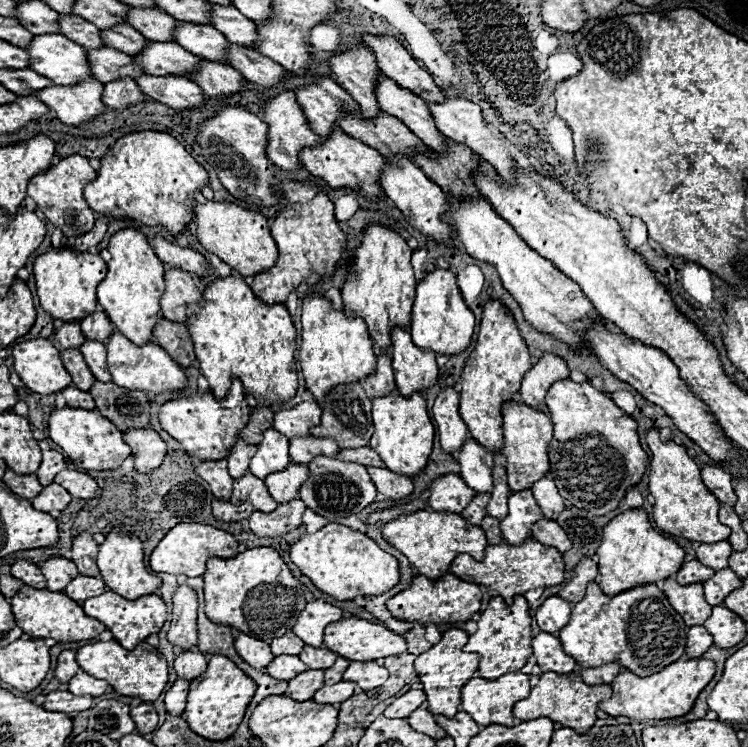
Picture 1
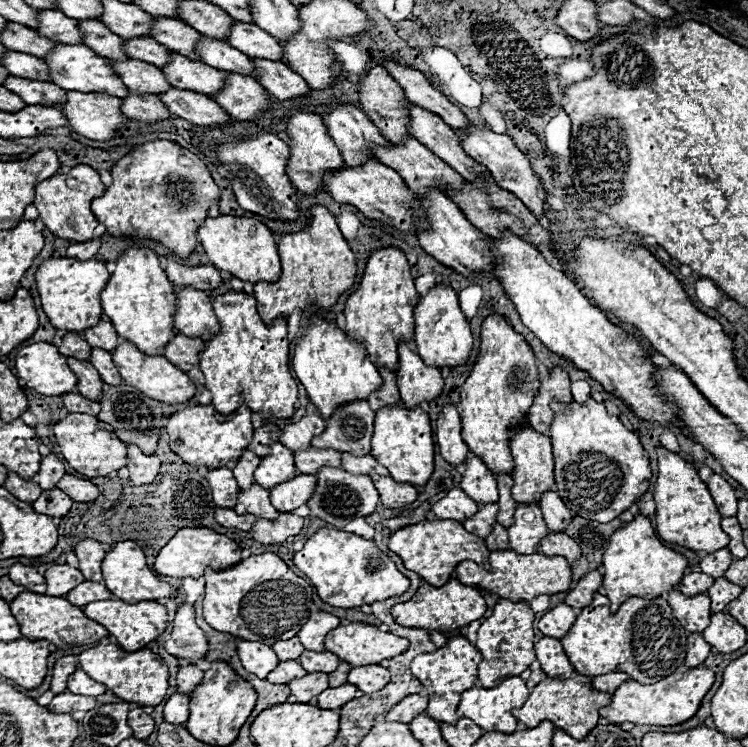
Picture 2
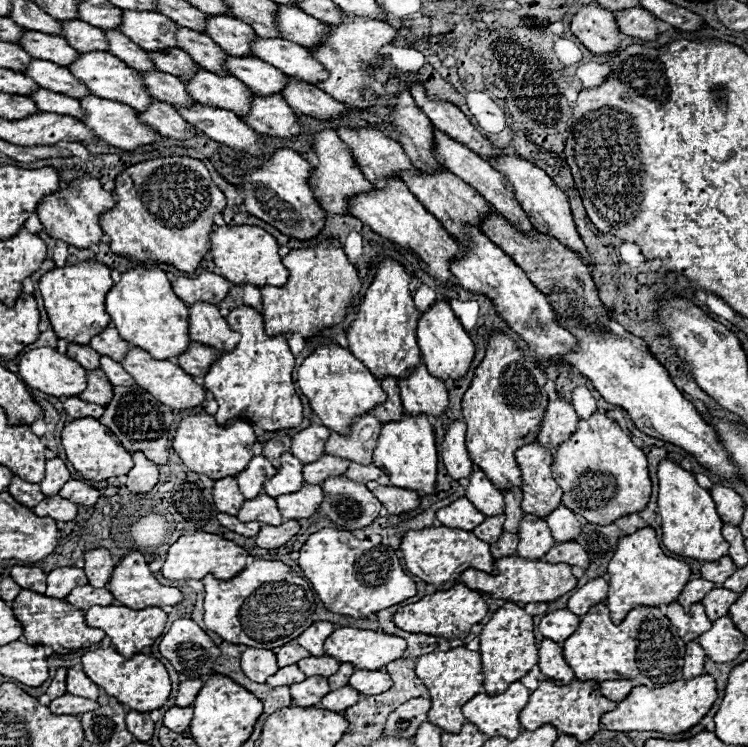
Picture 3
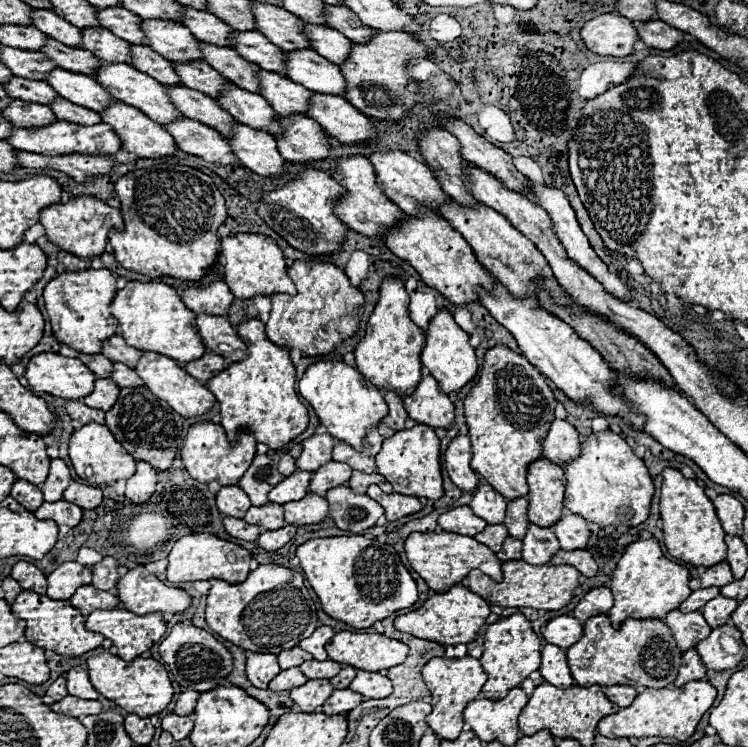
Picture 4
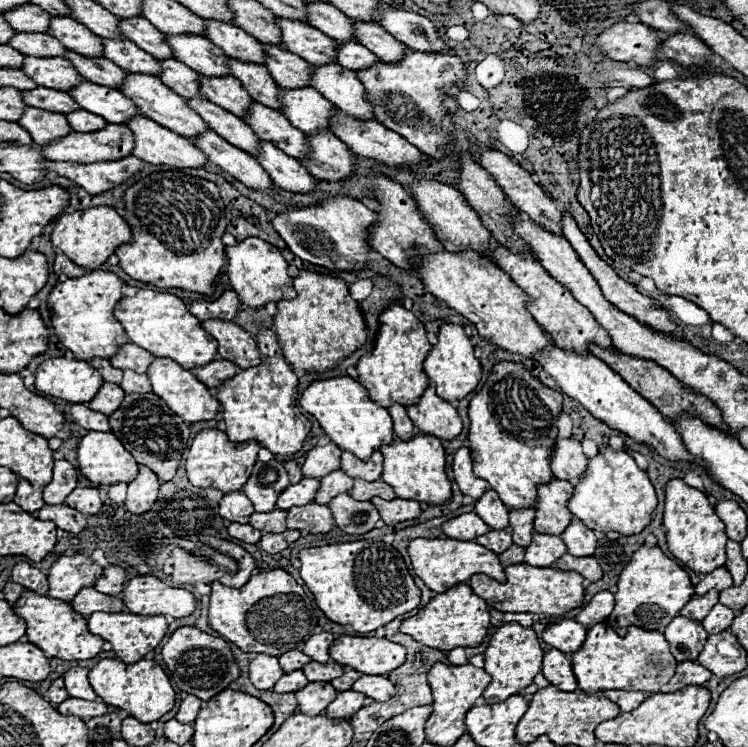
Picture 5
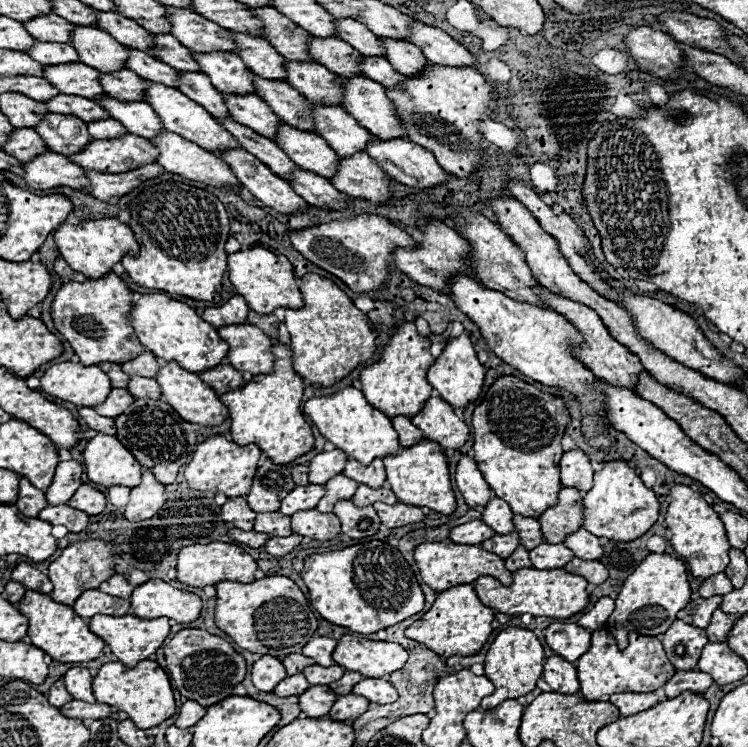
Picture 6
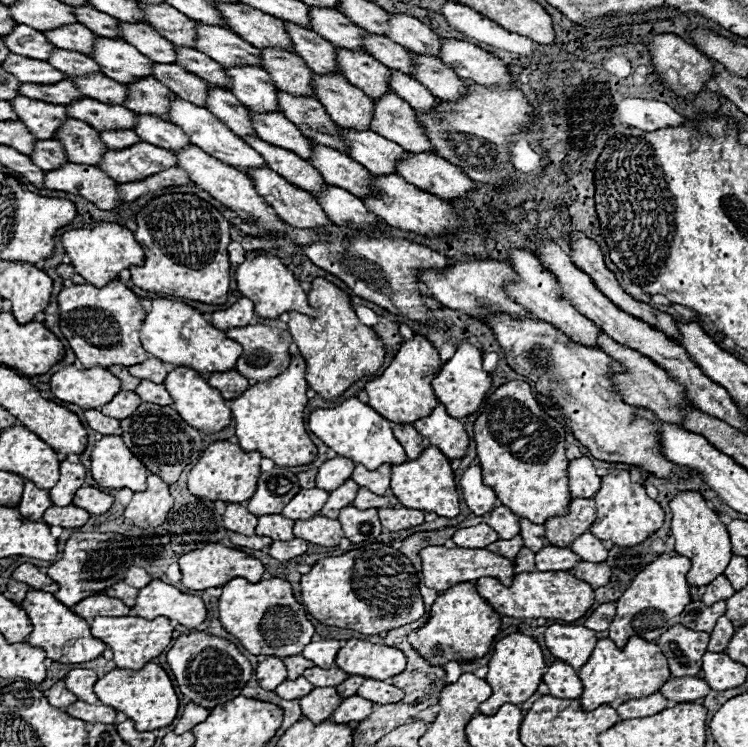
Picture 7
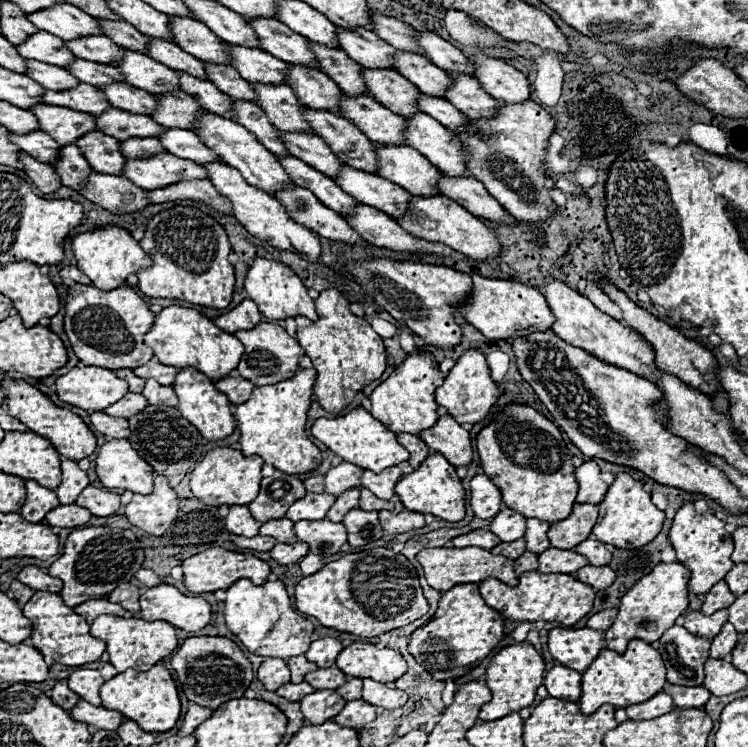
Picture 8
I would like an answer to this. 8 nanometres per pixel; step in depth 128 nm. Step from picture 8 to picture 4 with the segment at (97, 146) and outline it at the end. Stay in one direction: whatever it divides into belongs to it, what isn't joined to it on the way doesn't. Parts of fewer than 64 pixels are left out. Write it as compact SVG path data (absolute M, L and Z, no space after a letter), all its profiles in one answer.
M14 100L2 116L14 126L14 128L42 128L42 124L52 124L56 120L50 106L44 104L30 104L22 100Z

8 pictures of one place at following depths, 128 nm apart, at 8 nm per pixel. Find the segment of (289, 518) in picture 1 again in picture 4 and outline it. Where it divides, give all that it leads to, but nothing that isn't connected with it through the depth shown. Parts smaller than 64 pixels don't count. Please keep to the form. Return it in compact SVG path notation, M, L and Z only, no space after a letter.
M284 526L284 528L278 528L278 530L266 530L258 536L258 546L268 550L268 552L274 552L278 548L282 548L284 544L288 544L292 538L296 536L296 526Z

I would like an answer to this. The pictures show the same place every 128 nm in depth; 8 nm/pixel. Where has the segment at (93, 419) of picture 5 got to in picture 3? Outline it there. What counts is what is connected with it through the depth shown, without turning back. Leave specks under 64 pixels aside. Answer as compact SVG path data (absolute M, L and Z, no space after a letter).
M72 396L72 398L66 398L64 400L64 410L70 418L82 418L82 416L94 416L94 418L100 418L102 412L104 412L104 406L98 406L98 404L90 404L90 402L84 402L80 400L78 396Z

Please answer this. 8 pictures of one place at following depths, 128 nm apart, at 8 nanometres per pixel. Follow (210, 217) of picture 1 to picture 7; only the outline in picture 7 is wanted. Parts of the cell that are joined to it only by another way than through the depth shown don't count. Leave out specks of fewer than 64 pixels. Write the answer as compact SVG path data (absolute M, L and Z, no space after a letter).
M258 252L248 254L246 260L236 270L236 282L238 290L254 302L256 314L260 318L278 318L284 312L300 312L312 318L318 318L320 314L316 308L310 308L308 294L302 290L300 280L294 278L294 274L276 256L270 258L268 254L258 254Z

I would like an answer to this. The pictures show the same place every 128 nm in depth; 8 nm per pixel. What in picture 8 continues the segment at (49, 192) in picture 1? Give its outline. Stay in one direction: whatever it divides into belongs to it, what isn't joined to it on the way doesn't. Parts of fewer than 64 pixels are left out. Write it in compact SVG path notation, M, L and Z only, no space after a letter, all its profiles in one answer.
M104 226L92 232L84 232L72 238L72 250L76 256L76 266L82 270L96 288L114 290L126 282L130 274L136 274L142 268L150 268L150 256L140 248L140 242L130 236L130 232L118 230L114 226Z

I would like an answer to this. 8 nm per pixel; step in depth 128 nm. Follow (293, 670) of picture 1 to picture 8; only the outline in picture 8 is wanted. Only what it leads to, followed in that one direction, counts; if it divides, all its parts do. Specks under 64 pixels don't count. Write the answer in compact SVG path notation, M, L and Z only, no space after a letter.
M288 682L288 684L284 684L282 688L276 690L276 694L282 696L282 698L286 698L288 702L300 702L302 696L308 696L310 692L314 692L314 688L308 682L300 682L300 684Z

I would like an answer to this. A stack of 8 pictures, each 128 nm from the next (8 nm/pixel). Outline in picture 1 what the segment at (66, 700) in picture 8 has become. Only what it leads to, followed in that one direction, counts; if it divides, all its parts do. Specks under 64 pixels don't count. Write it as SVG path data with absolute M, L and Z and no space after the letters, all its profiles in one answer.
M64 650L60 656L58 656L58 662L56 662L56 670L54 670L54 676L58 678L60 684L68 684L68 680L72 676L76 676L76 672L80 670L80 666L76 664L76 652L74 650Z

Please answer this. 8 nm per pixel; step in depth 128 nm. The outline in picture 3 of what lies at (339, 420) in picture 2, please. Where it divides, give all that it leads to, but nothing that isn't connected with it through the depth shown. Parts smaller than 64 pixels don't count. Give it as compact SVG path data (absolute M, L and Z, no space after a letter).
M372 414L358 416L348 436L340 436L336 432L330 434L326 452L330 452L332 456L342 456L344 460L356 464L370 464L374 444L378 440L378 428L382 428L382 424Z

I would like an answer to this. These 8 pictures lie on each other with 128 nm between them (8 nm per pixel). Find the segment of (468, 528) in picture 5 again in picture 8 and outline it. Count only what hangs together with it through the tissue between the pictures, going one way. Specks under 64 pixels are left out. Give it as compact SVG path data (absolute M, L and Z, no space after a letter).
M480 528L480 530L474 530L474 532L470 532L470 534L456 536L456 538L452 540L452 544L454 544L456 548L478 546L478 548L486 548L486 550L490 550L490 548L494 548L496 544L500 544L500 540L498 540L498 536L494 536L490 530Z

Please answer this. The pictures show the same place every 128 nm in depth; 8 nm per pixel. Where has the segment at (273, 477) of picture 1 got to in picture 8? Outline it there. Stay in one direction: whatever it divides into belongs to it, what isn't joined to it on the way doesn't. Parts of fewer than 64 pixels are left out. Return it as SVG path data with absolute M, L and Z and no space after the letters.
M300 520L294 524L296 536L300 542L310 546L312 554L322 558L334 556L346 544L346 528L330 520Z

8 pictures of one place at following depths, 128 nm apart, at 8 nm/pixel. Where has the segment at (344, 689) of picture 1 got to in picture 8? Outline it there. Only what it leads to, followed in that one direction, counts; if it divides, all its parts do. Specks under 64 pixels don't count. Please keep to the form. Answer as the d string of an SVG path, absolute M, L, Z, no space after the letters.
M354 700L344 706L344 710L334 718L334 722L346 728L362 728L370 724L374 718L376 718L376 706L364 700Z

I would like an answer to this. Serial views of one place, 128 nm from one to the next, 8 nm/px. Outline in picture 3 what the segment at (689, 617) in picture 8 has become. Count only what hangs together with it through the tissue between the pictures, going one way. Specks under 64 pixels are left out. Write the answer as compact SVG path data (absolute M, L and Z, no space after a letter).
M698 578L694 582L688 582L686 588L684 588L684 592L678 598L678 604L682 604L684 608L690 608L690 604L700 602L714 588L716 588L716 584L712 584L708 580L702 580L702 578Z

